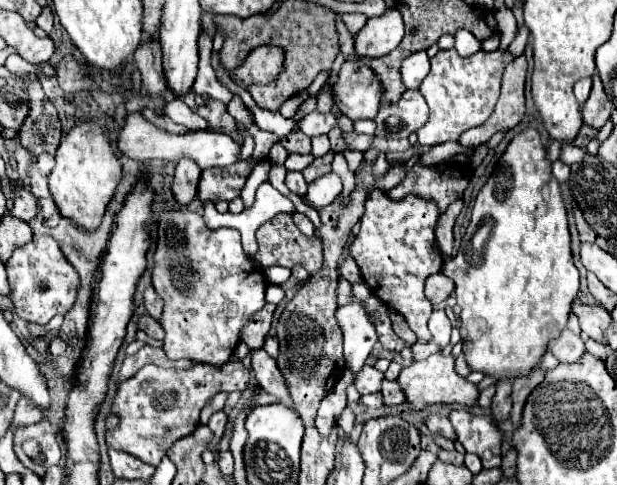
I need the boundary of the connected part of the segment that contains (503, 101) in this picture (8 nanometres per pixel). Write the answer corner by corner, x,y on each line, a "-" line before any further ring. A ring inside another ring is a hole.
523,55
515,57
505,67
501,95
499,95
499,101
495,105
495,111
491,113
491,117
483,125
465,131
459,137
461,145
465,145
465,147
481,145
481,143
489,141
497,131
505,131
523,119
523,113
525,113
525,95
523,95
525,75
527,75
525,57

